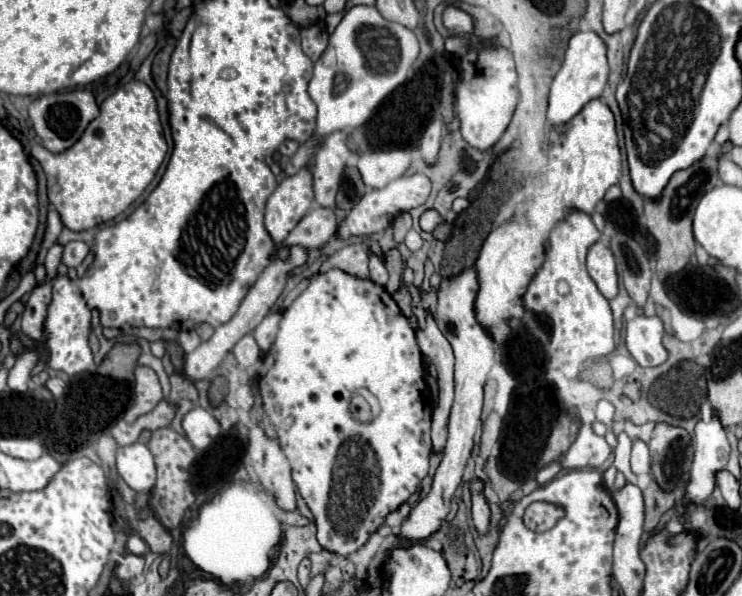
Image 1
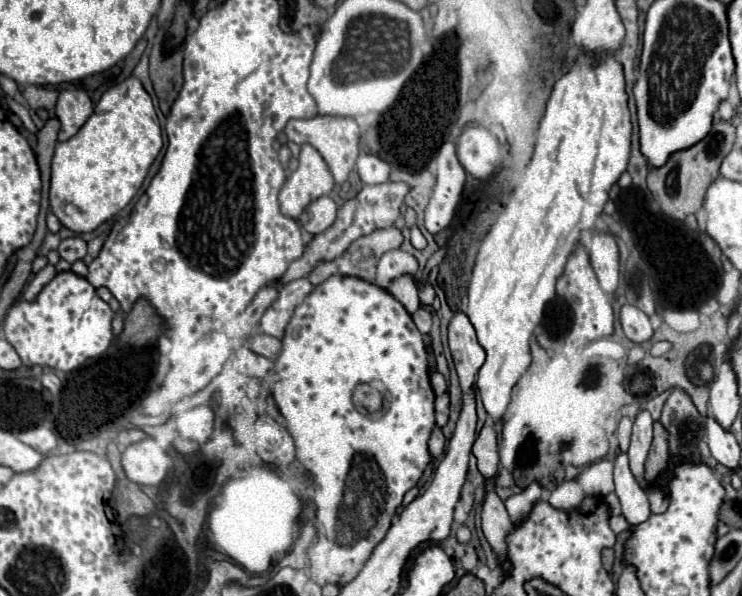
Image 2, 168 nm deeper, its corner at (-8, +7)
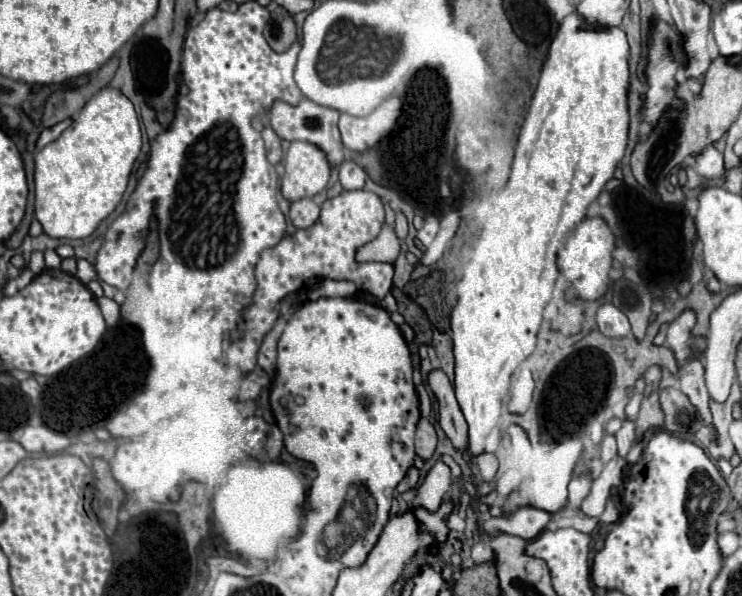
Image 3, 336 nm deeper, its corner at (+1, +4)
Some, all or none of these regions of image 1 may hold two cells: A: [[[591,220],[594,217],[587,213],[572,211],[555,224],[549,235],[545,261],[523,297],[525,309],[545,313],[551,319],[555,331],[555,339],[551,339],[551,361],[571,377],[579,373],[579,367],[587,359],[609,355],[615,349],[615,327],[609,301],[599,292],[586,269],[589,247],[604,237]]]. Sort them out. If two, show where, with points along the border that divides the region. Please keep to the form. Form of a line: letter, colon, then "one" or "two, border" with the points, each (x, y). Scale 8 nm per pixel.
A: one

